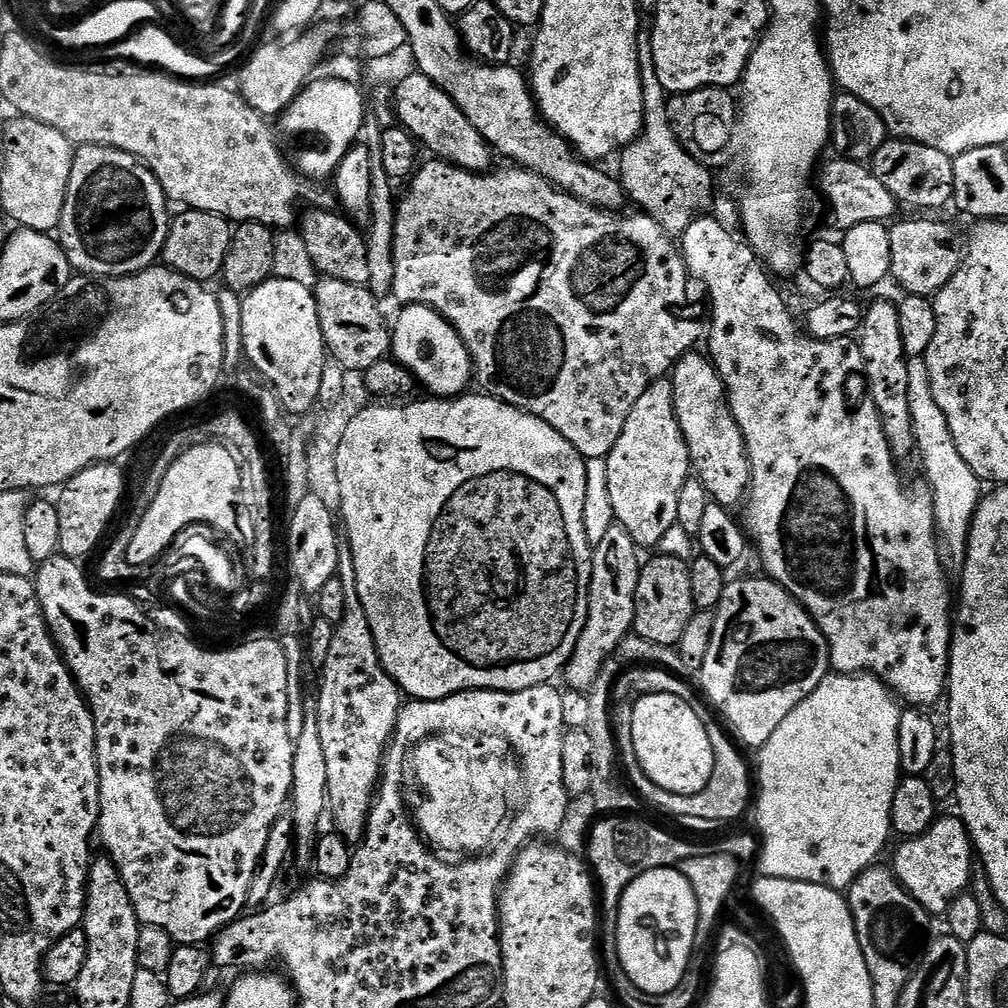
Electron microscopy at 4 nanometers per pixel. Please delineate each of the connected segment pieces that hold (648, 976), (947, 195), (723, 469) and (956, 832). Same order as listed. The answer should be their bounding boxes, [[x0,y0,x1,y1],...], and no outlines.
[[614,867,698,996],[870,138,953,208],[670,350,750,506],[890,815,974,914]]

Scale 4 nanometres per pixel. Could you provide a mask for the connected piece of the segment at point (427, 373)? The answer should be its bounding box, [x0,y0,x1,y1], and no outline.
[391,304,470,398]

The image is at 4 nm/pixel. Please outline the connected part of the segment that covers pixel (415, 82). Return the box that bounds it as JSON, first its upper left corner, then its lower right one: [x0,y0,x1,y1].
[392,72,491,173]

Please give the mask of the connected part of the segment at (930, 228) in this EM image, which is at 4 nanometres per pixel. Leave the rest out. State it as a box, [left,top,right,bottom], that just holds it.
[888,220,960,297]

